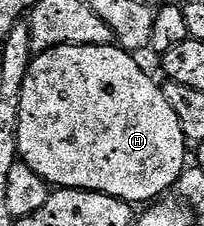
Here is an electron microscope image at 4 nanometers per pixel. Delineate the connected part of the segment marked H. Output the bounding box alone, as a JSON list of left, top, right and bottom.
[16,45,186,205]

